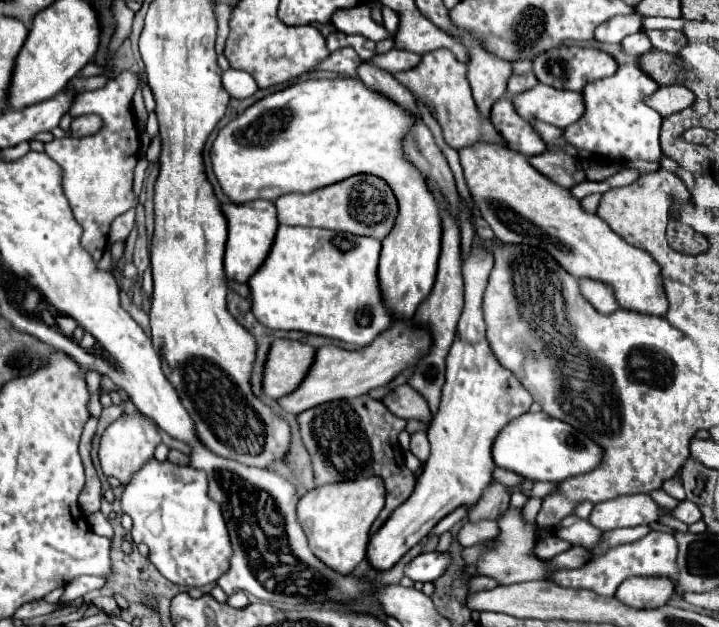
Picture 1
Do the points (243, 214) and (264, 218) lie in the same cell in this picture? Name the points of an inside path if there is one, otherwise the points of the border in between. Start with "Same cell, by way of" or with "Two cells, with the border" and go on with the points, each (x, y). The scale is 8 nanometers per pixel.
Same cell, by way of (254, 215)

